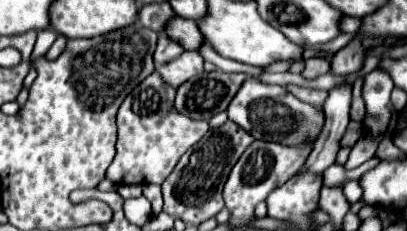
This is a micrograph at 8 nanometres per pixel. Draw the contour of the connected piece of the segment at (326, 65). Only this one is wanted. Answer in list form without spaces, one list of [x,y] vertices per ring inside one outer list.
[[[310,57],[310,59],[306,59],[306,67],[302,71],[302,77],[316,79],[316,77],[328,73],[330,71],[330,59],[332,57]]]

